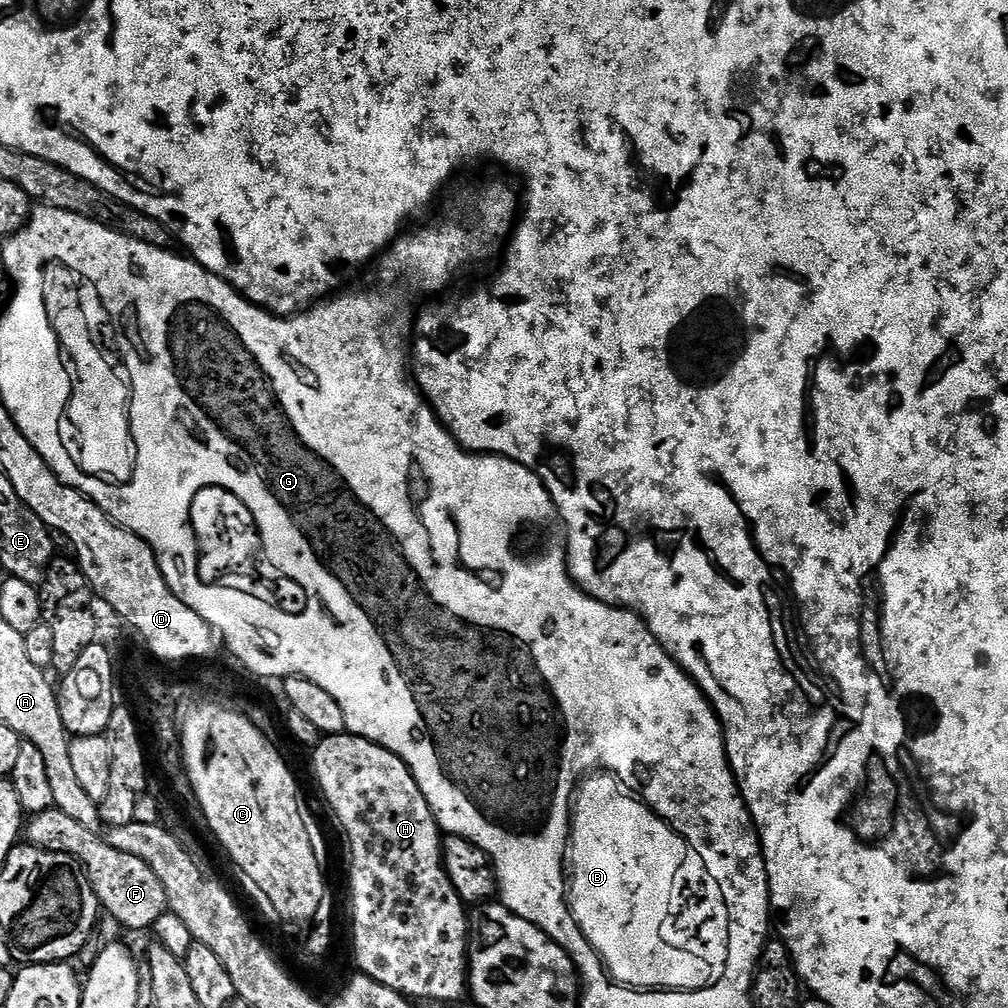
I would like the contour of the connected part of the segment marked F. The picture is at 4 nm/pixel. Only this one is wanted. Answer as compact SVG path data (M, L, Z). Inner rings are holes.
M54 806L27 821L26 840L34 848L75 856L83 866L84 873L88 875L88 881L101 909L107 915L109 912L124 928L133 928L136 932L143 928L151 929L158 922L158 918L162 918L162 914L169 911L166 890L158 874L154 874L154 870L150 870L146 862L142 862L142 858L134 858L134 854L122 854L122 850L114 850L100 832L86 830L86 826L74 822L74 818L62 814L62 810Z

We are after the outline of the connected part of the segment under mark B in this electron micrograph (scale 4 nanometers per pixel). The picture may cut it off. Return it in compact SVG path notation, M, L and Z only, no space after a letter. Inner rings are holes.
M592 774L577 787L572 805L572 827L568 834L568 855L565 864L561 867L561 904L564 904L564 912L568 912L568 920L576 924L576 932L580 932L580 940L592 948L592 956L596 956L596 964L600 964L600 972L604 972L604 980L608 980L608 988L620 988L620 992L632 992L632 996L700 996L700 992L712 992L712 988L720 988L724 984L724 976L728 976L728 960L732 960L732 908L728 908L728 896L724 900L678 900L680 890L686 890L686 872L684 872L684 884L682 884L682 872L680 862L684 860L684 847L679 832L673 831L654 809L649 808L639 796L629 792L627 786L617 776L611 774Z

